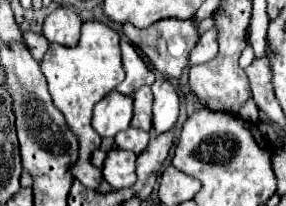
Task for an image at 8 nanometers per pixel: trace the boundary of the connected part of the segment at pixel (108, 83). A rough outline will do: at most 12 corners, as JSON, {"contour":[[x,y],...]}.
{"contour":[[82,24],[74,48],[40,64],[52,100],[78,134],[74,178],[98,188],[90,158],[102,138],[92,108],[122,80],[120,36]]}

